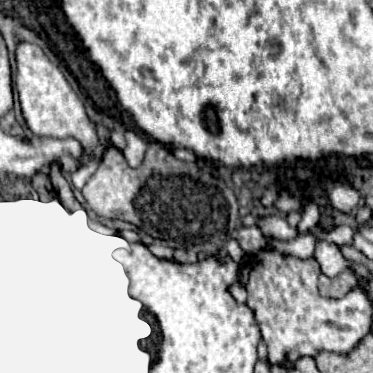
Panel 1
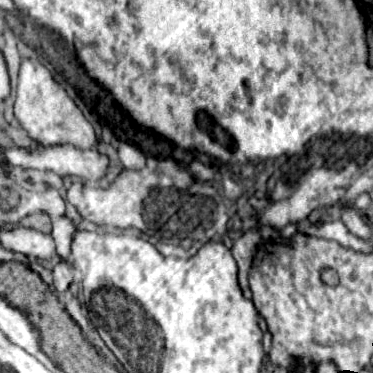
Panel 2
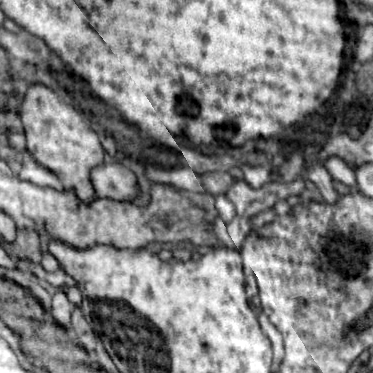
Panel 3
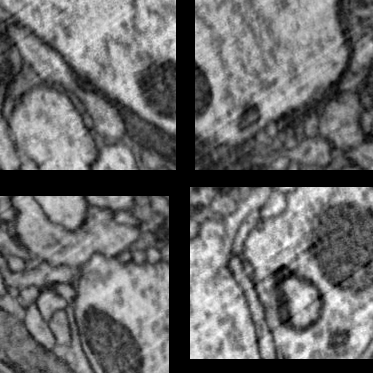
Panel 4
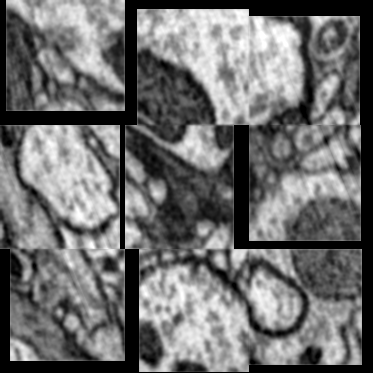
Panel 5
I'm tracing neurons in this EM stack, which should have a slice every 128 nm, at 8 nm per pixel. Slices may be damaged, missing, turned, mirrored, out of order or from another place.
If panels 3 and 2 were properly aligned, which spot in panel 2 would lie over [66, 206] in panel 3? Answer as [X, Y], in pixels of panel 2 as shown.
[59, 195]

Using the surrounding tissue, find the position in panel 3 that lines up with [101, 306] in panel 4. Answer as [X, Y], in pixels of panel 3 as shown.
[126, 308]

